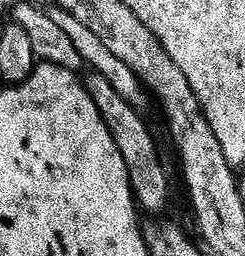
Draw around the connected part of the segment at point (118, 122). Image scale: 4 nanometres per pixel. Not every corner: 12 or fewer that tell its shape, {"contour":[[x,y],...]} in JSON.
{"contour":[[101,75],[82,82],[126,161],[145,212],[168,207],[172,183],[141,112]]}

